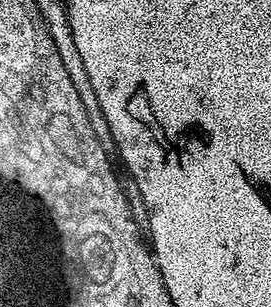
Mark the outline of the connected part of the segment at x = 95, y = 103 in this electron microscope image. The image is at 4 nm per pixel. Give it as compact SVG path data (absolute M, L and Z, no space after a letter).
M56 37L51 42L55 47L55 55L59 55L59 63L63 63L63 71L67 71L67 79L71 79L71 87L75 90L75 99L79 99L79 107L83 107L83 115L87 115L87 127L91 127L91 135L95 135L95 143L99 143L99 151L103 151L103 159L107 162L107 171L111 171L111 179L115 179L115 187L119 187L119 195L123 195L123 203L127 203L127 215L131 215L131 223L135 223L135 235L139 235L139 243L143 243L143 251L147 251L147 259L151 259L151 267L155 267L155 275L159 275L159 283L165 283L161 273L162 264L157 261L155 252L155 231L149 230L149 209L147 199L141 198L138 181L133 181L133 172L125 165L123 147L115 139L115 131L107 120L107 111L101 110L99 91L95 91L91 71L85 70L83 51L69 37Z

